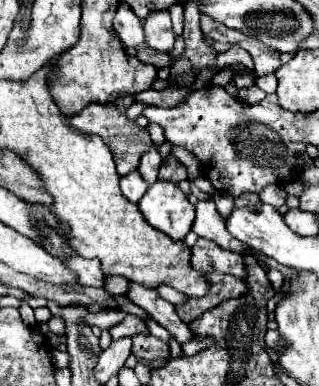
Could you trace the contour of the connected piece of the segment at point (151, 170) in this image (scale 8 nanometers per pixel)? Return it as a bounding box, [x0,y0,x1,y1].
[138,146,162,184]

